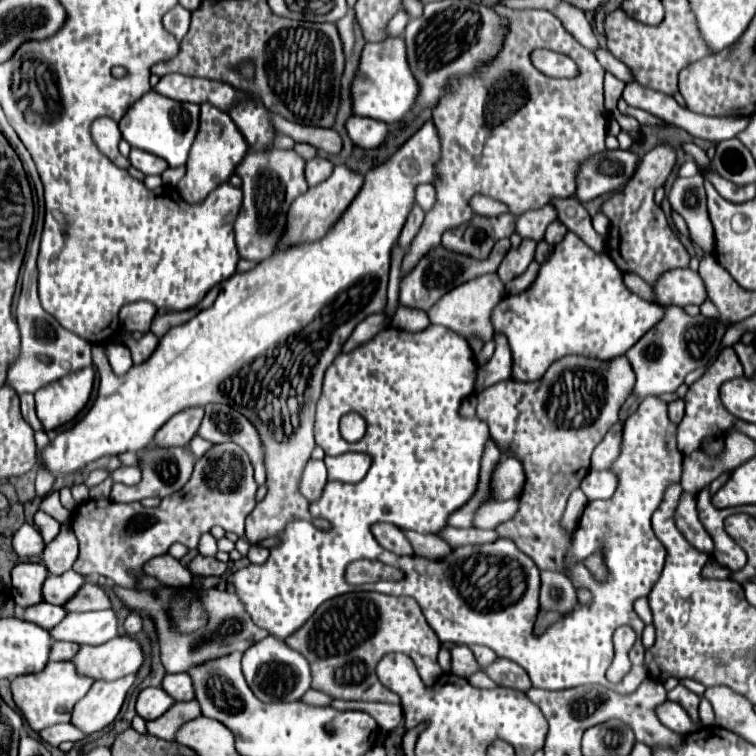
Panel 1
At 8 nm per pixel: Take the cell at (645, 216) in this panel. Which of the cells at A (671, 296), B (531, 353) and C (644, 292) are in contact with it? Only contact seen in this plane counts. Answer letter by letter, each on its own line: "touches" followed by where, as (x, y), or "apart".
A: touches (666, 271)
B: touches (614, 262)
C: touches (638, 275)

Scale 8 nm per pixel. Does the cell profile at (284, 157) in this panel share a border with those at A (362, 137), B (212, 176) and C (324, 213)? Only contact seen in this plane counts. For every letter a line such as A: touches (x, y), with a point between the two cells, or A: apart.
A: apart
B: touches (242, 161)
C: touches (288, 213)

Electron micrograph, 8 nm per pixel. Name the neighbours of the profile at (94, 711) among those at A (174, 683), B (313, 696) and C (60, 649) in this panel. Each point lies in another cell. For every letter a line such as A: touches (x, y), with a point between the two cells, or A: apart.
A: apart
B: apart
C: apart

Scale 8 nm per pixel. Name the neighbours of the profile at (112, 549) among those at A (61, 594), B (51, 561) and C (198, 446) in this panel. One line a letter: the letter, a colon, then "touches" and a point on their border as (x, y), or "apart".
A: touches (80, 573)
B: touches (78, 544)
C: touches (205, 452)

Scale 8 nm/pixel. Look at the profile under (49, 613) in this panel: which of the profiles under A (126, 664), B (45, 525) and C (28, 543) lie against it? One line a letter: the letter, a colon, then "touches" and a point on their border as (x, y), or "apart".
A: apart
B: apart
C: apart

